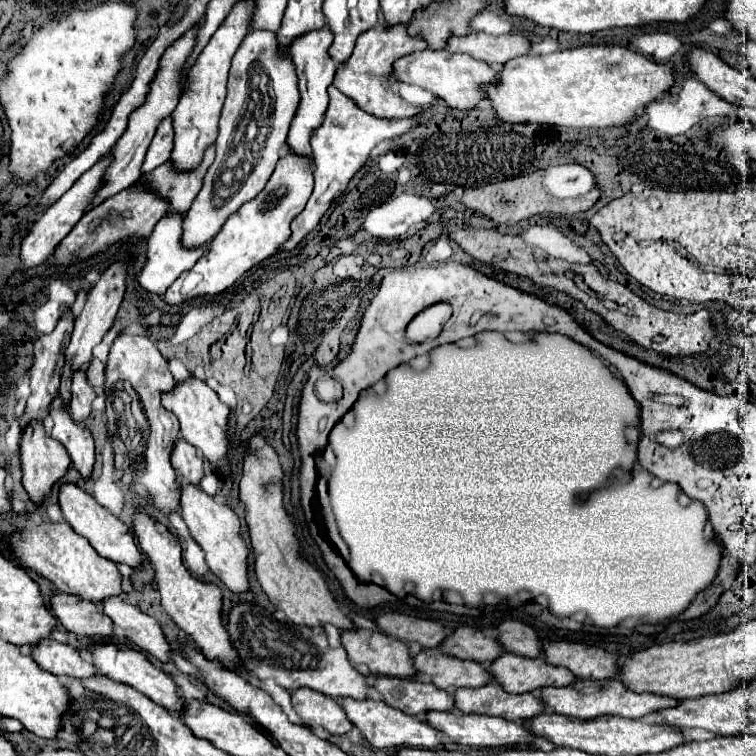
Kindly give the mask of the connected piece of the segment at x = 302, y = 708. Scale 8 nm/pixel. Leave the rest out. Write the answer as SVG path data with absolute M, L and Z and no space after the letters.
M309 688L293 692L293 708L301 718L309 720L313 728L323 726L331 734L347 734L353 728L353 722L347 718L337 700Z

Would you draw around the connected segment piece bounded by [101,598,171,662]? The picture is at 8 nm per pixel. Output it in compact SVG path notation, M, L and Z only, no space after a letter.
M107 598L101 602L103 612L119 626L125 636L141 650L157 658L159 662L171 662L171 644L165 638L159 622L139 608L125 604L121 598Z

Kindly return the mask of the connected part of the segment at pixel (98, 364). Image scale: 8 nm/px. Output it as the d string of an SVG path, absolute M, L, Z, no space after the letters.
M93 358L91 360L91 364L87 366L87 382L95 388L95 386L101 386L103 382L105 382L105 366L103 366L103 362L101 360L97 360L97 358Z

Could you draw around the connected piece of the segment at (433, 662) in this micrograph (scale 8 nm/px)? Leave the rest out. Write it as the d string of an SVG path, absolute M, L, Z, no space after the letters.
M439 648L421 650L415 658L415 668L419 672L431 674L437 688L479 688L485 686L491 678L487 666L471 660L459 660L453 656L447 656Z

